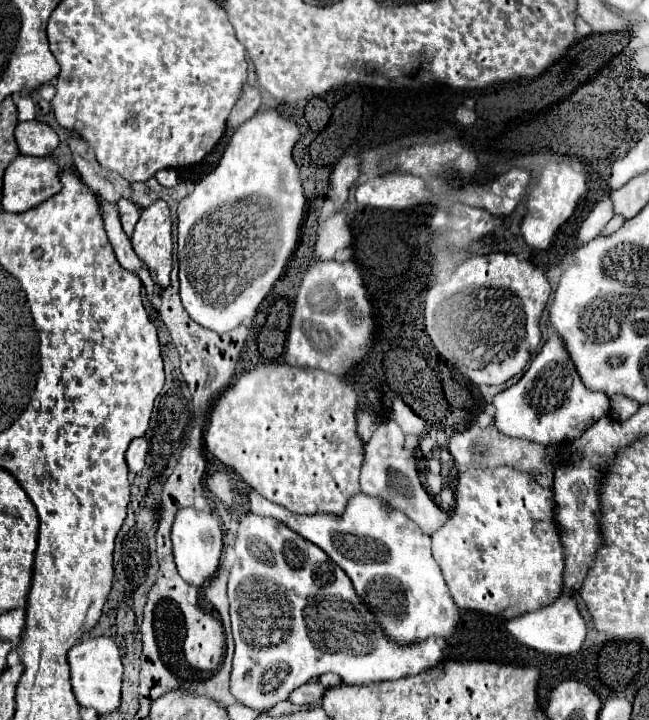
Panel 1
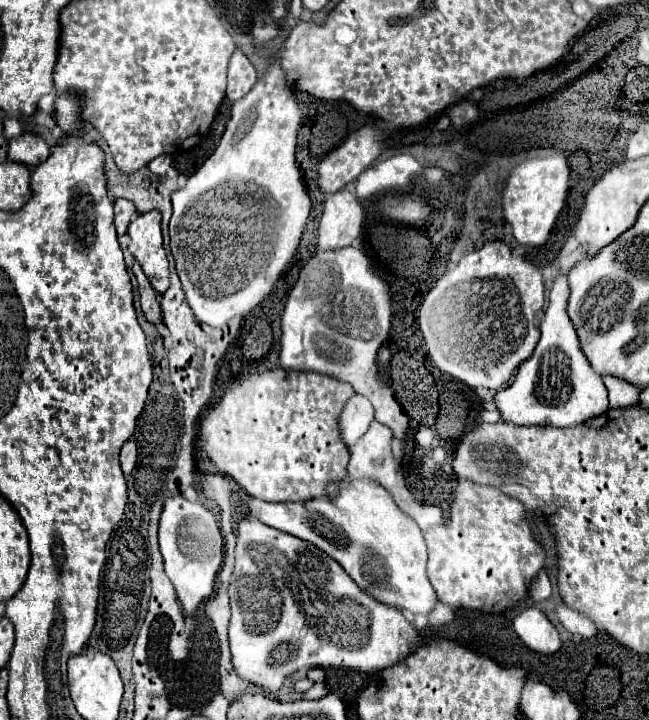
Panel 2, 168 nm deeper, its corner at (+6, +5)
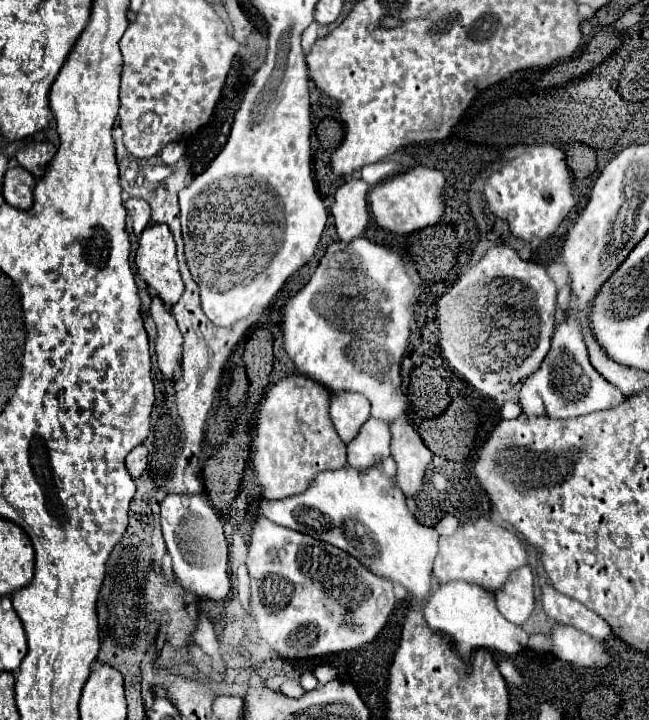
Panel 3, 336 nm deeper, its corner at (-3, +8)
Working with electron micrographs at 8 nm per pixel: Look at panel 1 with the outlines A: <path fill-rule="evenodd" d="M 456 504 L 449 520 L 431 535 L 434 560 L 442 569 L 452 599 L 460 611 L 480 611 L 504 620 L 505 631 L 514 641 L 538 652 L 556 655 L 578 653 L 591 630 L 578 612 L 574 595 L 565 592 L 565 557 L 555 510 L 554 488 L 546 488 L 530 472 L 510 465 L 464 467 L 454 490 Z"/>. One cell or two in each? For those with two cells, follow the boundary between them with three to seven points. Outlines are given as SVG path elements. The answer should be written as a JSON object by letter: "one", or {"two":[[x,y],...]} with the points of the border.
{"A":{"two":[[564,592],[549,605],[504,620]]}}

